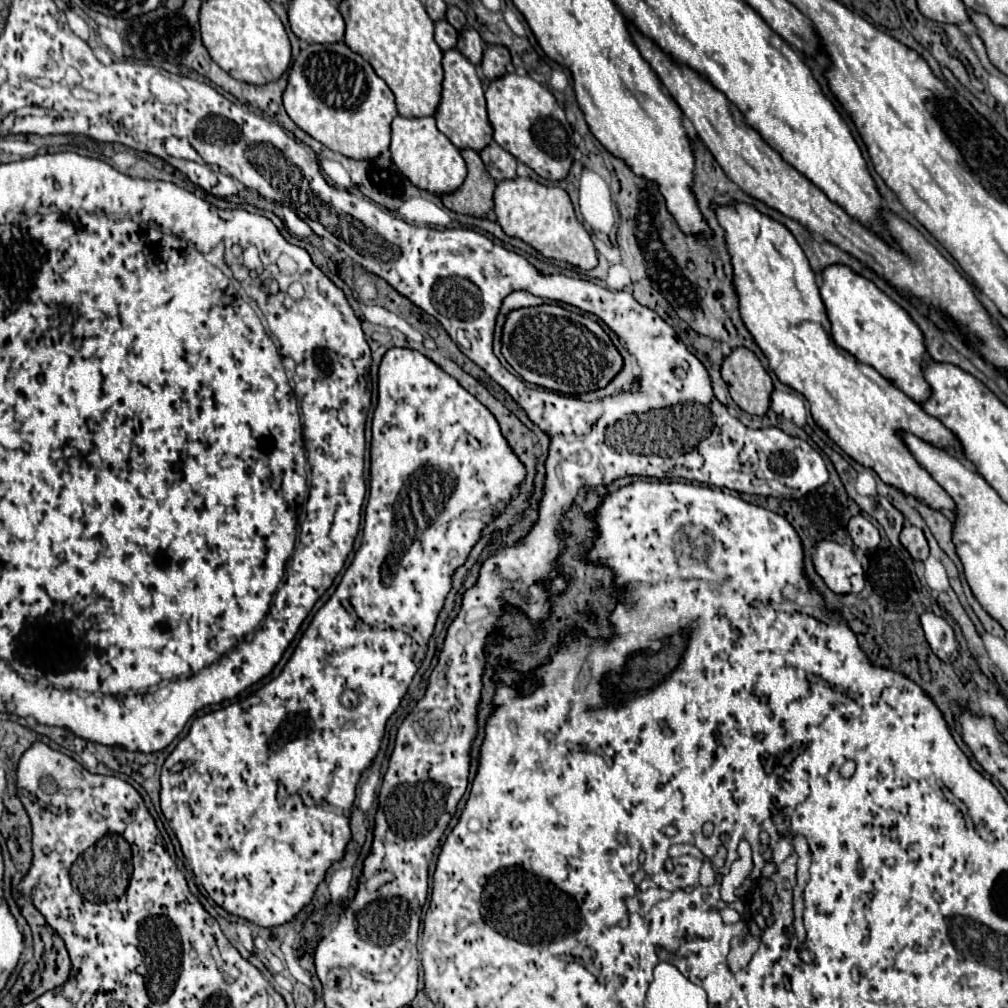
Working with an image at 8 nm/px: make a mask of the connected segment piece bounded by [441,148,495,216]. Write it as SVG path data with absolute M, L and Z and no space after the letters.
M467 148L461 150L461 156L467 164L467 178L457 190L441 194L441 202L459 214L487 216L487 212L493 208L495 180L491 180L489 172L485 170L479 152Z

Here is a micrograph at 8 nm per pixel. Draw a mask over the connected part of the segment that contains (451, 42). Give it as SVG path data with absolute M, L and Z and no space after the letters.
M447 20L435 22L435 42L439 44L441 50L455 48L455 40L457 40L457 30L451 28L451 24L447 24Z

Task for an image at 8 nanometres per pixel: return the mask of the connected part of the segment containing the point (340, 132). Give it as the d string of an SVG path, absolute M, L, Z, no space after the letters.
M345 42L301 46L289 70L283 106L289 118L311 138L355 160L377 158L389 148L389 124L397 114L389 86Z

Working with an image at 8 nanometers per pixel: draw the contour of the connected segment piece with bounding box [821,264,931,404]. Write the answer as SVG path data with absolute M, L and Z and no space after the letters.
M839 264L825 268L821 298L831 320L831 336L843 350L859 362L873 366L917 404L923 404L931 396L931 386L923 376L923 356L927 352L923 332L897 302L883 294L871 280Z

